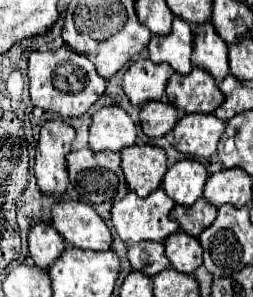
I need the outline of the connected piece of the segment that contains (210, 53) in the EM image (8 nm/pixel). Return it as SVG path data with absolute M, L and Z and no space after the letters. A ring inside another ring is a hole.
M210 21L194 27L192 63L200 69L204 67L216 81L228 75L228 43L216 35Z

